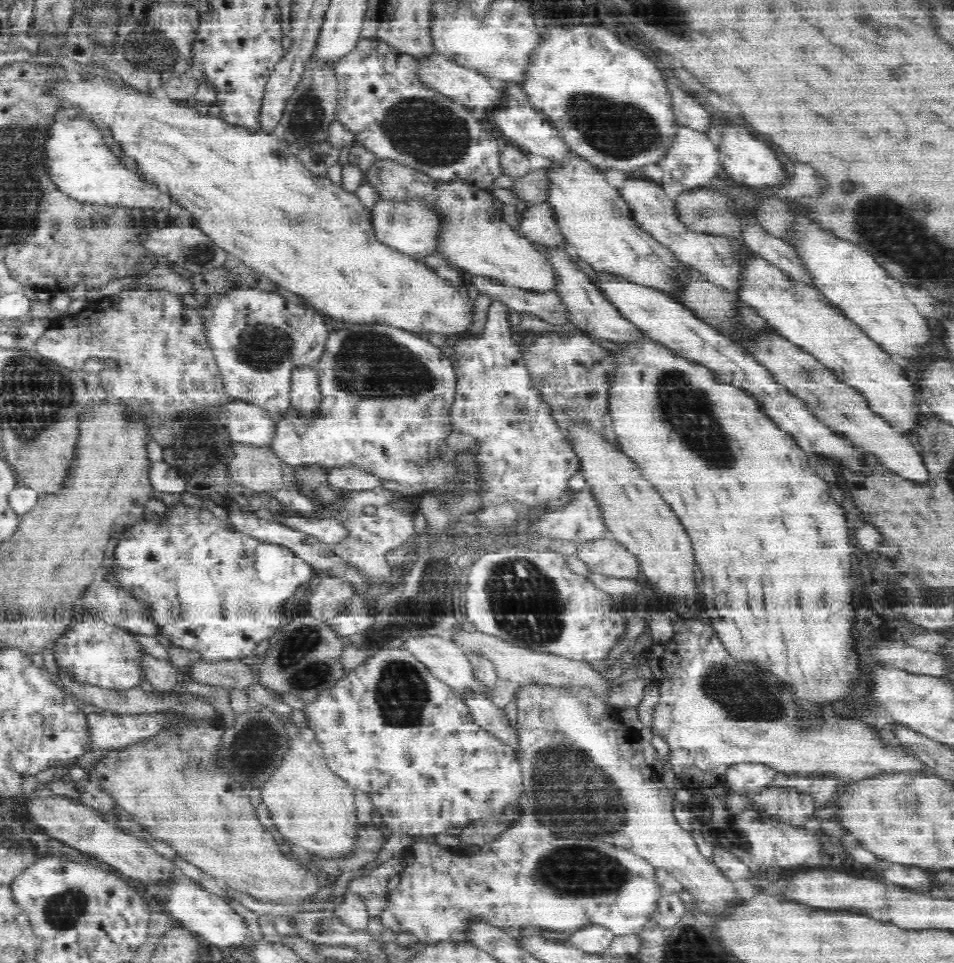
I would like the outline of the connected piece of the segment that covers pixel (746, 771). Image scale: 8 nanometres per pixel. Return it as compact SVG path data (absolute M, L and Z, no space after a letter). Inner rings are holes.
M737 762L726 769L724 786L742 794L760 791L766 789L774 773L769 766L760 763Z

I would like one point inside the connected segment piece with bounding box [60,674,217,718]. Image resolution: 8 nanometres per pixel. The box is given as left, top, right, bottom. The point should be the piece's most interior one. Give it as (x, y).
(132, 701)

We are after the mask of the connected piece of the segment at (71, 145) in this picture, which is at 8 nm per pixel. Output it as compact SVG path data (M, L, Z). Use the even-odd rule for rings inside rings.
M64 117L56 118L55 125L52 126L52 136L48 138L48 156L50 158L50 170L54 182L60 186L62 192L70 194L72 198L79 202L92 203L98 206L122 206L137 207L140 209L168 210L173 202L173 195L168 192L168 186L150 180L139 170L130 170L125 162L118 158L106 138L102 135L102 127L98 122L88 117Z

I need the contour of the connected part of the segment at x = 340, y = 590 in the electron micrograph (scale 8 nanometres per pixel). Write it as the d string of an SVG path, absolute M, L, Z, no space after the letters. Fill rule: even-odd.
M320 575L319 584L313 587L309 612L313 617L328 620L344 613L346 600L353 596L351 586L338 580Z

